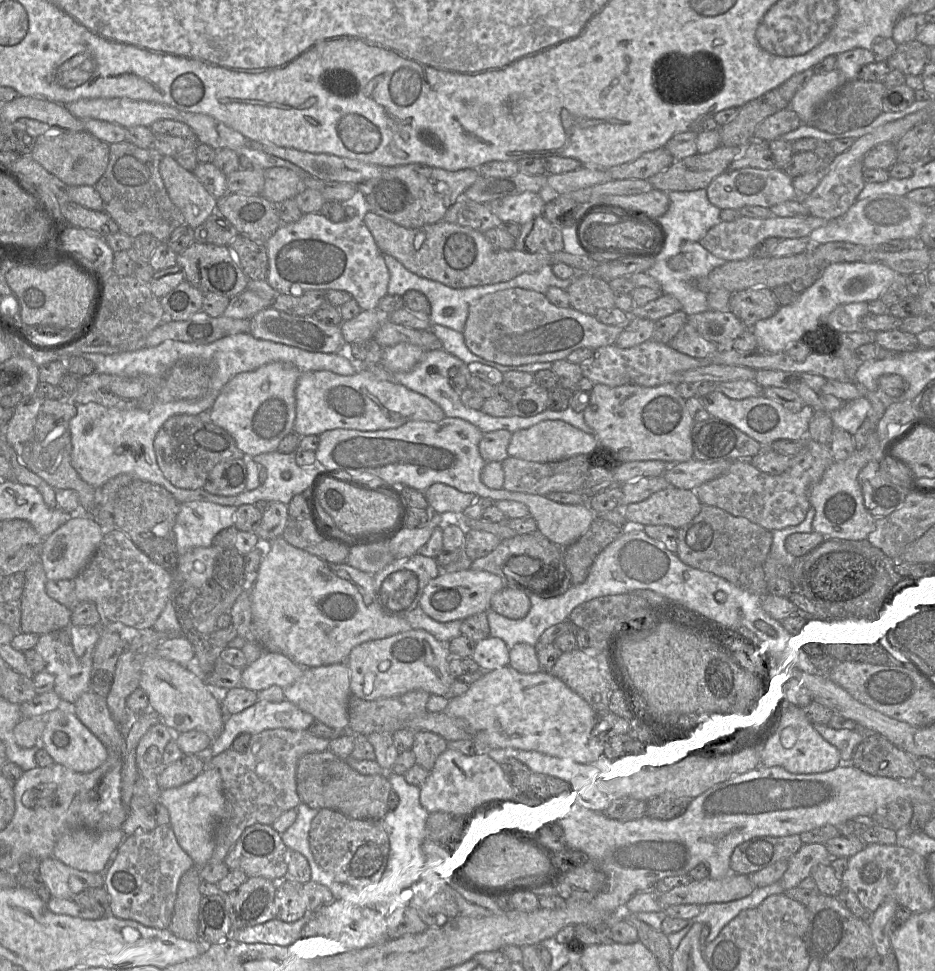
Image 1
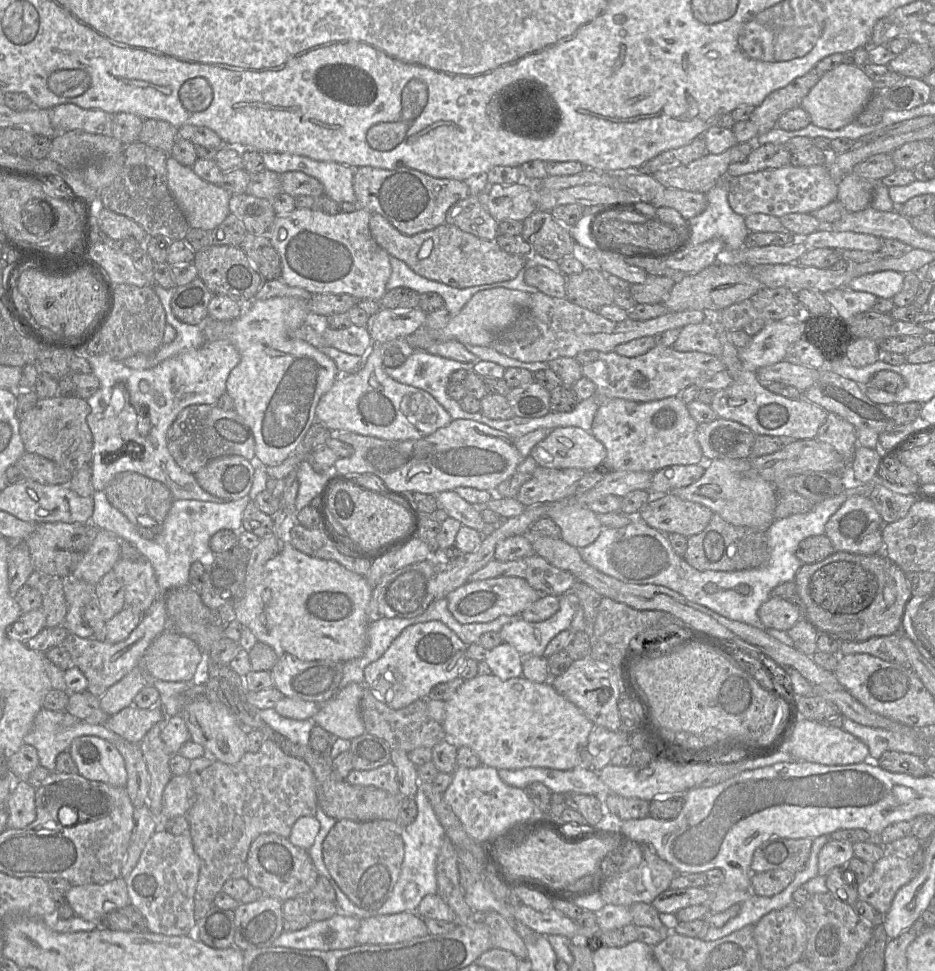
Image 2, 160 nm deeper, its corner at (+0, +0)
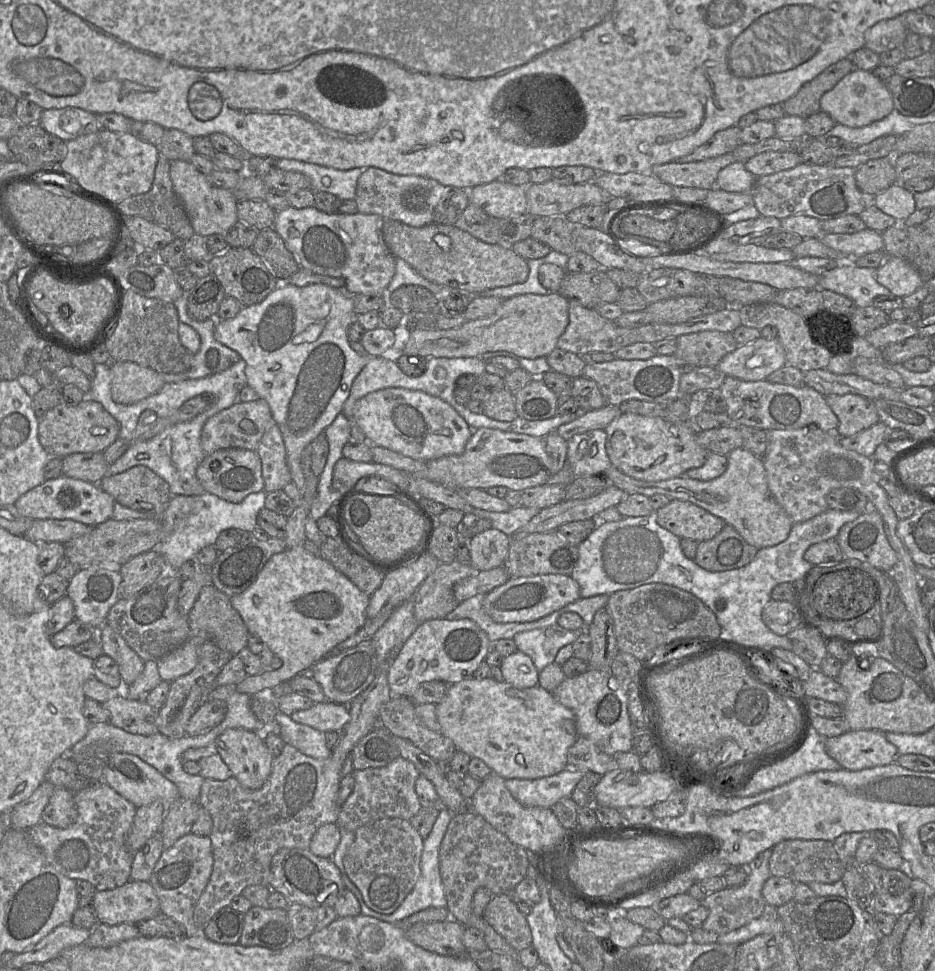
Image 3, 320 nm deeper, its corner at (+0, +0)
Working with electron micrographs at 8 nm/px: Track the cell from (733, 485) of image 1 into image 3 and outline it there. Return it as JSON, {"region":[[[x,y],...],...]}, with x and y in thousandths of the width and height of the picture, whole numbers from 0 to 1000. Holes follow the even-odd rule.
{"region":[[[888,407],[883,414],[896,430],[895,449],[909,450],[940,435],[934,413],[914,407]]]}

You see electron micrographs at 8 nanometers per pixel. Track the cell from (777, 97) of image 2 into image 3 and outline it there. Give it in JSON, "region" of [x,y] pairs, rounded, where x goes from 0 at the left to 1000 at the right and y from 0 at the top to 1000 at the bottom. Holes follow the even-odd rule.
{"region":[[[904,60],[884,69],[880,74],[861,85],[855,94],[837,105],[840,118],[864,120],[877,113],[877,103],[903,78],[916,69],[909,60]]]}

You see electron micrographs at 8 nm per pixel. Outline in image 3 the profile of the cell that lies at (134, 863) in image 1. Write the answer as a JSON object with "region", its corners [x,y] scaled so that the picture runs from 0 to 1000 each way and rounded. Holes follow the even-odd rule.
{"region":[[[201,859],[174,875],[158,906],[170,926],[171,940],[191,951],[197,956],[198,964],[215,962],[216,956],[207,947],[207,935],[222,910],[228,888],[224,862]]]}

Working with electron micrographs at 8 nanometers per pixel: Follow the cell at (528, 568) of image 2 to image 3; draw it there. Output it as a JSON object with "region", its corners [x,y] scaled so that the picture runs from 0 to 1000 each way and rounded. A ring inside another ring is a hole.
{"region":[[[539,583],[510,589],[508,592],[492,597],[486,602],[487,617],[492,621],[510,612],[521,612],[539,601],[543,596],[544,593]]]}

